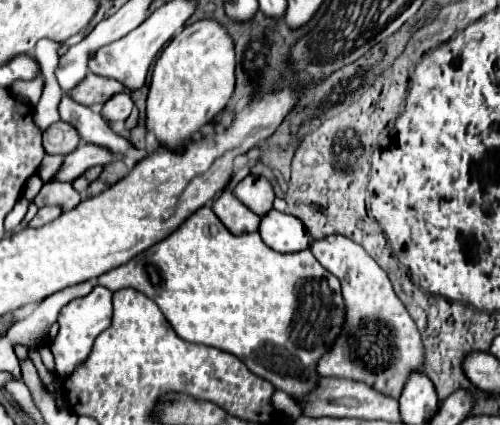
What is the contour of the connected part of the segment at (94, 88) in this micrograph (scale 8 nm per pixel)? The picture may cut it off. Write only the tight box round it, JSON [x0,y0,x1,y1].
[70,74,126,106]

